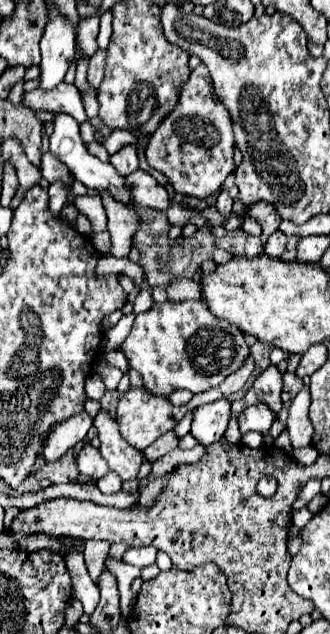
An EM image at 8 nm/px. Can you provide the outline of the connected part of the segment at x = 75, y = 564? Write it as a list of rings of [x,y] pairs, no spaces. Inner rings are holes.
[[[70,551],[64,559],[66,559],[66,565],[68,565],[70,577],[72,577],[74,597],[82,601],[84,613],[92,615],[94,609],[96,609],[96,605],[98,605],[100,591],[98,591],[98,587],[94,585],[94,581],[90,579],[90,575],[88,575],[88,571],[86,571],[84,557],[82,557],[80,551]]]

